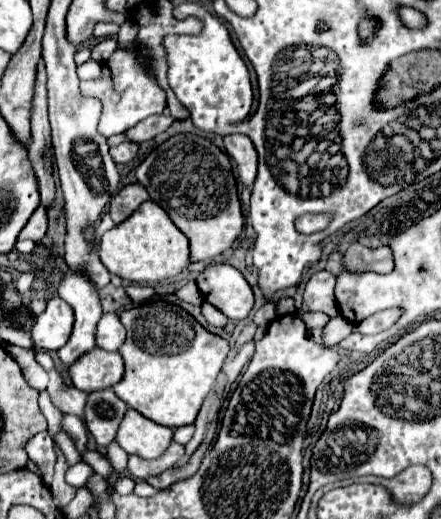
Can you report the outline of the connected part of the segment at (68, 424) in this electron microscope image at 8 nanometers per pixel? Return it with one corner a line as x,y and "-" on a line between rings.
65,414
65,418
63,418
63,432
67,432
75,440
79,452
83,452
87,448
85,446
87,444
87,434
85,434
85,426
83,426
81,418

